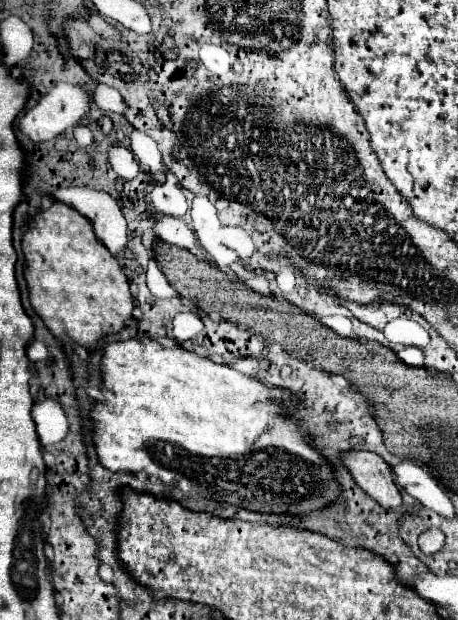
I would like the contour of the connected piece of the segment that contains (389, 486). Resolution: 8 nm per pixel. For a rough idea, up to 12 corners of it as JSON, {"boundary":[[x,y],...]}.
{"boundary":[[352,449],[342,463],[360,489],[382,507],[402,497],[380,455]]}

